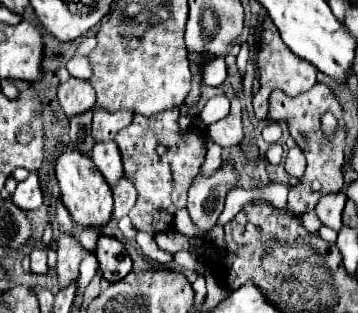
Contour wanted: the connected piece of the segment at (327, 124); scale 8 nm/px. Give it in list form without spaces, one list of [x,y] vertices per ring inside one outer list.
[[[326,112],[324,118],[322,118],[322,132],[324,132],[328,138],[332,138],[332,136],[336,134],[336,130],[338,130],[338,120],[334,118],[332,112]]]

